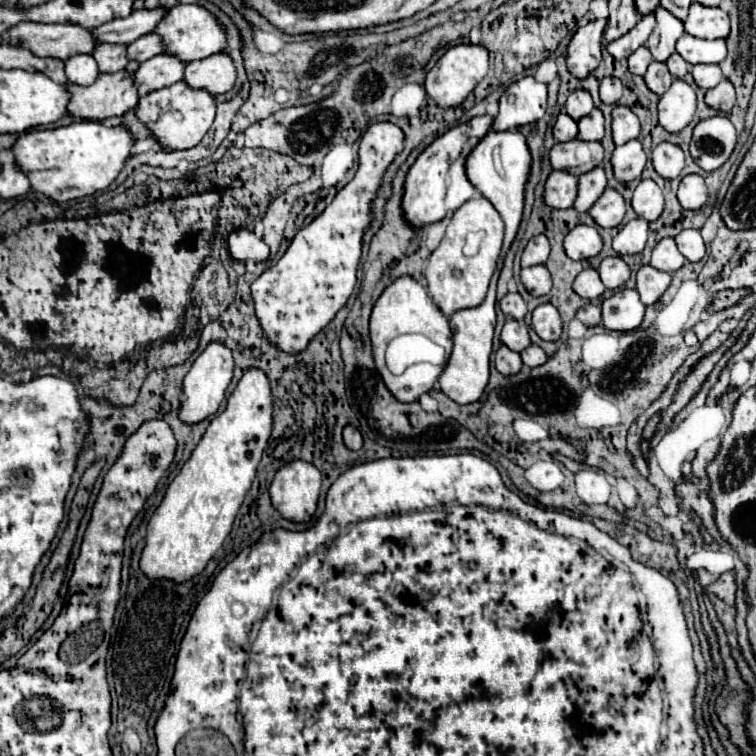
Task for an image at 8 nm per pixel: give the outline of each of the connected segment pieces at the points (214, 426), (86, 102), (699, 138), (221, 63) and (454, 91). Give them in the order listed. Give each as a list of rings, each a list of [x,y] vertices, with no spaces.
[[[247,369],[241,381],[237,383],[235,391],[227,399],[225,411],[211,419],[199,445],[193,449],[183,469],[169,485],[161,505],[157,507],[147,525],[145,547],[139,559],[139,567],[149,579],[169,579],[175,583],[185,583],[207,567],[211,557],[217,553],[217,549],[223,545],[225,537],[233,529],[235,515],[255,479],[257,465],[267,447],[271,431],[273,431],[273,393],[269,377],[263,369]]]
[[[121,69],[117,73],[101,73],[89,87],[69,85],[73,91],[73,103],[69,113],[79,119],[97,119],[123,115],[139,103],[139,91],[135,73]]]
[[[715,115],[695,125],[689,151],[703,171],[715,171],[729,159],[735,143],[737,133],[733,123],[725,115]]]
[[[227,53],[209,55],[199,61],[191,61],[185,67],[185,81],[191,87],[205,87],[209,93],[219,95],[233,89],[237,69]]]
[[[453,45],[427,73],[425,91],[439,107],[455,107],[465,101],[465,97],[477,87],[477,83],[487,75],[489,51],[483,45]]]

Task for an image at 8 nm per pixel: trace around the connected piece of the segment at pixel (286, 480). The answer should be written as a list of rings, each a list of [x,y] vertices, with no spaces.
[[[289,461],[277,473],[269,487],[273,507],[289,521],[309,521],[317,509],[321,491],[321,473],[313,463]]]

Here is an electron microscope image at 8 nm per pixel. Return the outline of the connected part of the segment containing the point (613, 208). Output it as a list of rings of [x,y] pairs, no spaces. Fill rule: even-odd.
[[[607,187],[587,213],[599,227],[617,227],[625,215],[625,201],[617,191]]]

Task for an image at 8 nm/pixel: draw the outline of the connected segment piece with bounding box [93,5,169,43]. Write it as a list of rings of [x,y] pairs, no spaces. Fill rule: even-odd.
[[[155,7],[155,9],[137,9],[131,11],[129,17],[123,19],[113,19],[105,25],[99,25],[93,29],[93,35],[97,35],[99,43],[133,43],[141,35],[147,35],[153,31],[159,21],[169,13],[167,7]]]

